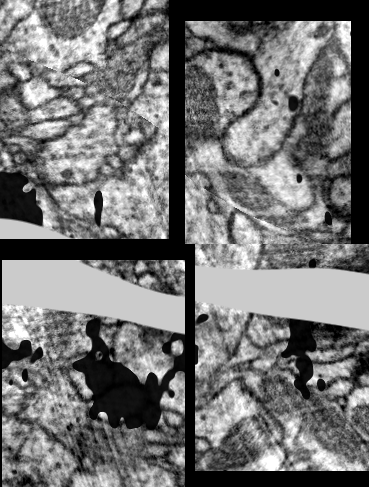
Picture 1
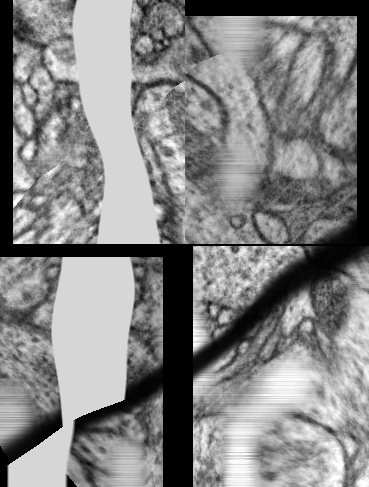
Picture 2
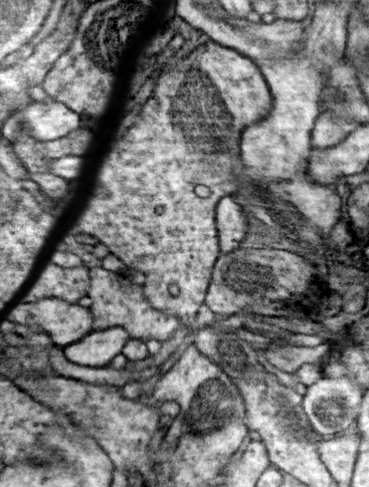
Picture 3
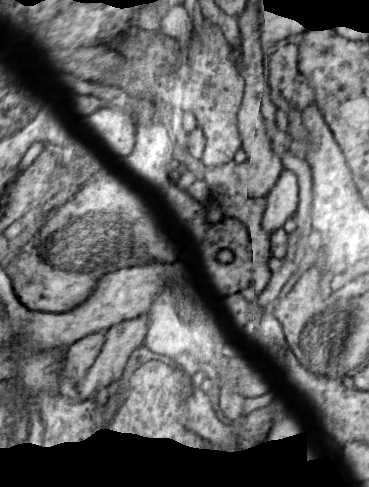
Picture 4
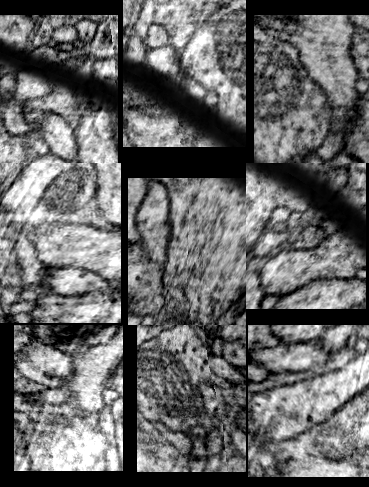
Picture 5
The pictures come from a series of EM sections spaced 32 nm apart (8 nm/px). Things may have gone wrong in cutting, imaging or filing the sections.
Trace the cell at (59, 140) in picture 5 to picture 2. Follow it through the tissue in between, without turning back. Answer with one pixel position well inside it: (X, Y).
(304, 86)

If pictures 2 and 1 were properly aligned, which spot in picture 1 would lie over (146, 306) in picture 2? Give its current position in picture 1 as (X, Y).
(81, 193)

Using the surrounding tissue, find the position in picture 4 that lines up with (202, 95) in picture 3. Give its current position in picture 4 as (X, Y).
(64, 252)

